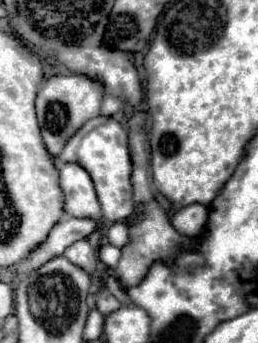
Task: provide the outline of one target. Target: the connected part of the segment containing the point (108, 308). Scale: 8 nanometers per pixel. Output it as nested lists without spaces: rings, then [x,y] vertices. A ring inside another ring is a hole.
[[[106,287],[96,293],[96,309],[98,309],[102,315],[108,315],[108,313],[116,311],[118,307],[120,307],[120,301],[116,301]]]

